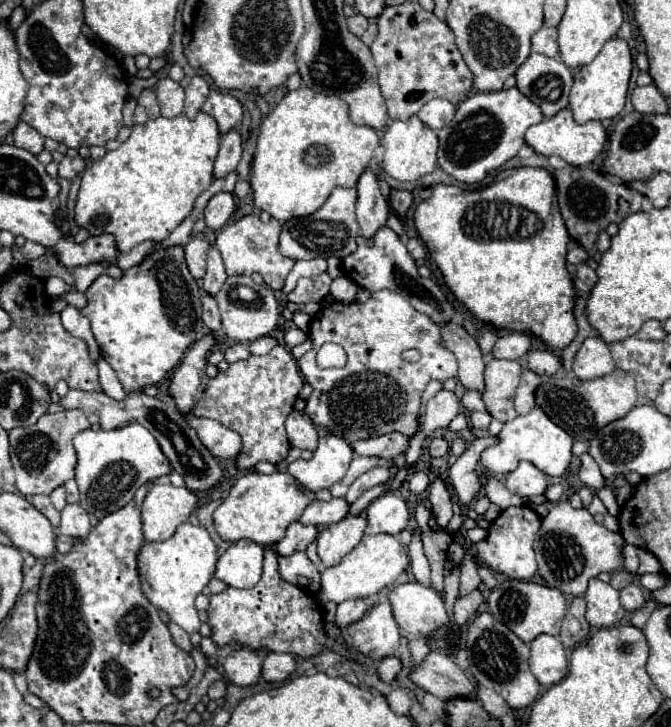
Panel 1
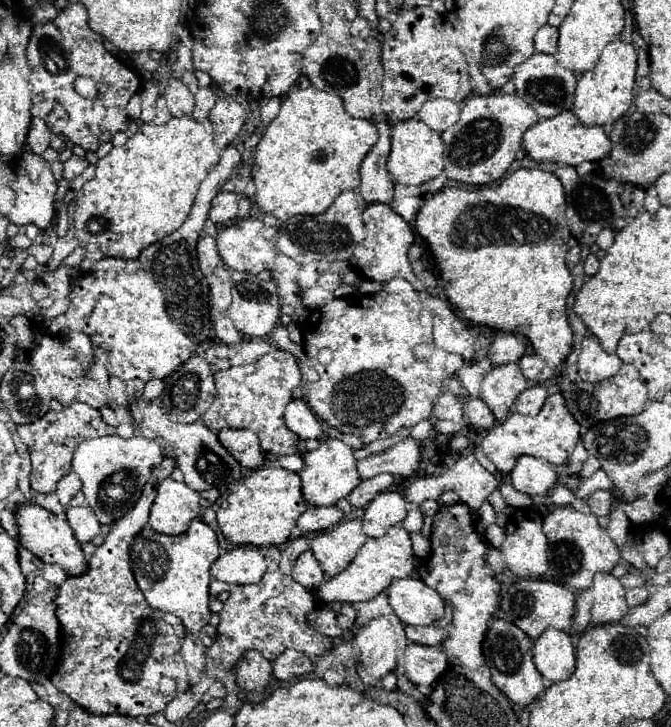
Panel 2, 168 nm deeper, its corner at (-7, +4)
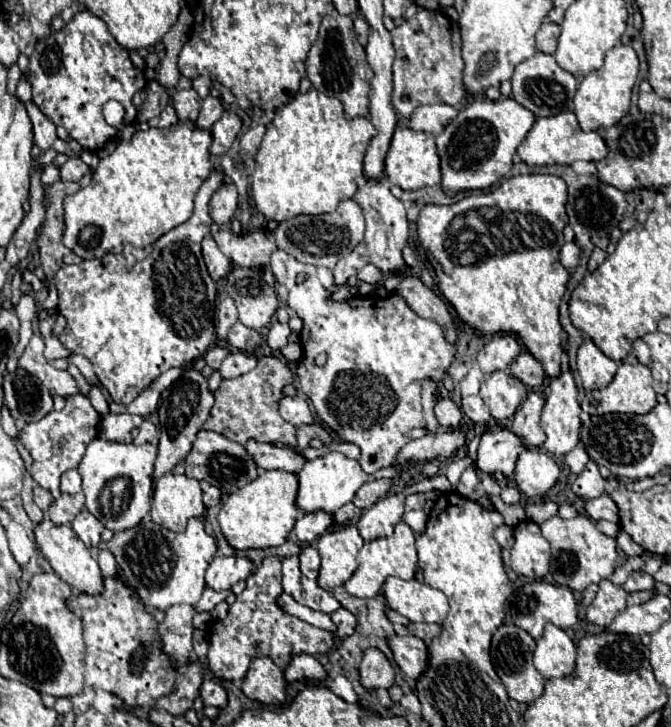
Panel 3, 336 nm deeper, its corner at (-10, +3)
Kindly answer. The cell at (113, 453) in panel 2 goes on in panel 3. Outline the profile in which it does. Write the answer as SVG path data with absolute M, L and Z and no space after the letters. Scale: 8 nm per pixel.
M93 439L77 467L83 477L83 493L87 497L85 507L111 531L125 531L135 527L151 509L153 491L153 463L157 447L151 443L113 443L105 439Z

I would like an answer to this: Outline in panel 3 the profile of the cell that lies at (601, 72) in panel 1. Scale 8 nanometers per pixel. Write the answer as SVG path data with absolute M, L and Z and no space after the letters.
M615 45L611 51L607 51L603 69L597 69L597 71L591 71L589 75L585 75L575 93L573 111L577 115L579 127L583 131L599 131L599 129L607 129L607 127L619 123L619 119L623 115L627 115L627 111L629 111L631 91L637 81L637 73L639 73L639 59L633 47Z

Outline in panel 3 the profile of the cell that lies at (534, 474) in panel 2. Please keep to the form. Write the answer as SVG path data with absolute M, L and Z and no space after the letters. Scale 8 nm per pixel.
M523 451L517 459L515 481L521 493L527 497L545 495L559 479L561 469L545 451Z

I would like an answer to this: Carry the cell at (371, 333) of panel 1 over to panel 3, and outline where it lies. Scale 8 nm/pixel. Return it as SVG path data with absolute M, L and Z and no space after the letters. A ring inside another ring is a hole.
M275 251L275 253L271 255L271 271L273 271L273 275L275 275L275 279L277 279L279 283L285 283L285 287L289 289L289 301L287 301L287 303L289 303L289 307L291 307L291 305L297 305L297 311L299 311L299 315L301 315L301 319L303 319L303 331L301 331L303 359L301 359L301 363L299 363L299 367L297 367L301 391L313 401L313 407L315 407L317 415L321 417L321 421L323 421L325 425L329 425L329 427L337 433L337 437L339 437L341 441L355 443L355 445L361 449L359 465L363 467L363 471L365 471L365 473L375 473L375 471L379 471L379 469L383 469L383 467L389 467L389 465L393 463L397 451L409 441L409 431L411 431L411 429L415 429L415 427L425 427L425 417L423 417L423 407L421 407L421 383L423 383L425 379L431 379L431 381L435 381L435 383L439 383L439 381L443 379L443 375L447 373L449 365L451 365L453 359L455 359L455 345L451 345L451 343L447 343L447 341L443 339L443 333L439 331L439 325L435 325L435 323L431 323L431 321L419 317L419 315L407 305L407 301L405 301L397 291L389 293L387 297L375 297L375 295L361 297L361 295L357 295L357 297L349 297L349 299L345 299L345 301L341 301L341 303L333 301L329 291L327 291L325 295L321 293L321 295L315 295L315 297L307 297L307 291L309 291L309 289L307 289L307 281L305 281L305 283L295 283L297 275L299 275L301 271L307 273L307 267L311 267L311 265L299 263L293 255L287 255L285 251ZM319 353L327 353L327 367L317 367L317 365L315 365L315 357L317 357Z

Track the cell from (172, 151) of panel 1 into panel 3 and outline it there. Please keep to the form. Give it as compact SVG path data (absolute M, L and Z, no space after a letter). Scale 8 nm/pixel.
M229 109L211 131L187 121L169 131L149 129L135 133L131 141L119 141L117 149L99 161L91 183L65 199L63 243L83 259L121 253L125 243L137 249L155 243L193 215L193 197L213 171L215 155L225 155L241 125L241 117Z

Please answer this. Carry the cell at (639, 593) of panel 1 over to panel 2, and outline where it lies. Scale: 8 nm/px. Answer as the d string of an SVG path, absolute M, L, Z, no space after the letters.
M636 586L636 588L630 588L628 592L626 592L626 602L628 602L628 606L640 606L640 604L644 604L648 600L648 590L644 588L644 586Z

